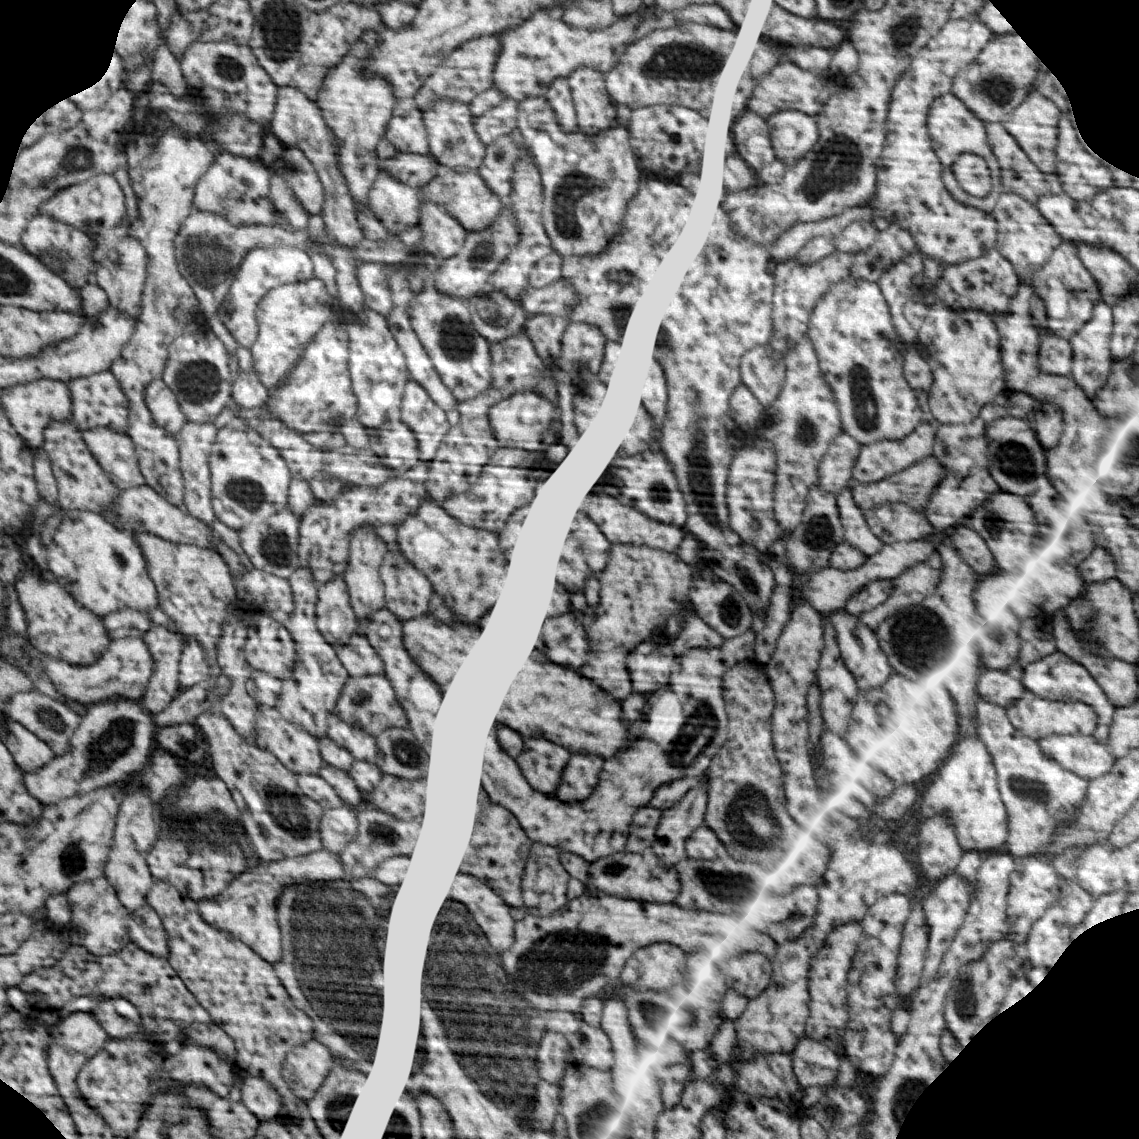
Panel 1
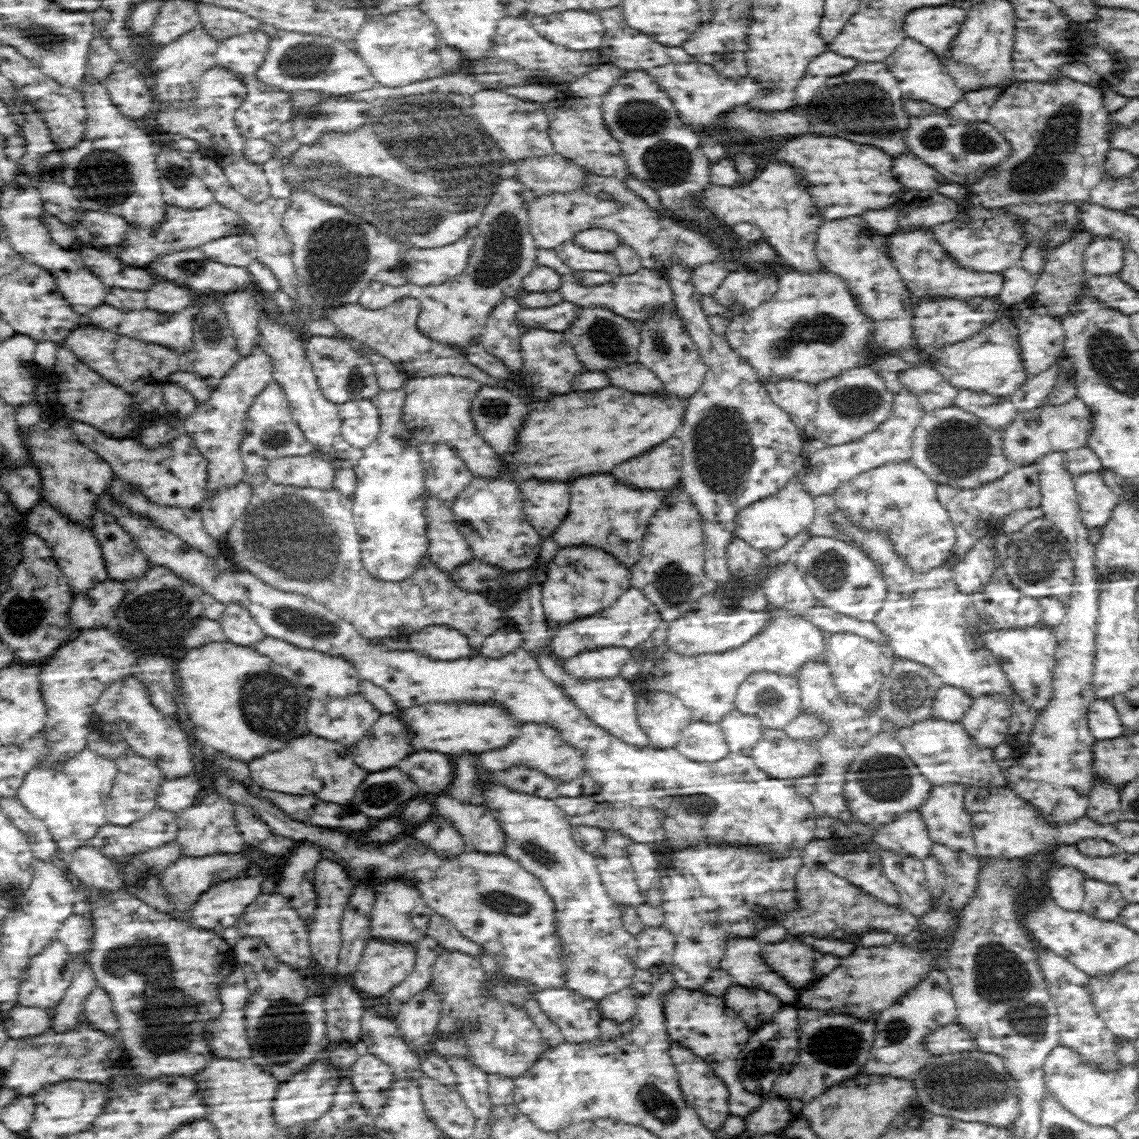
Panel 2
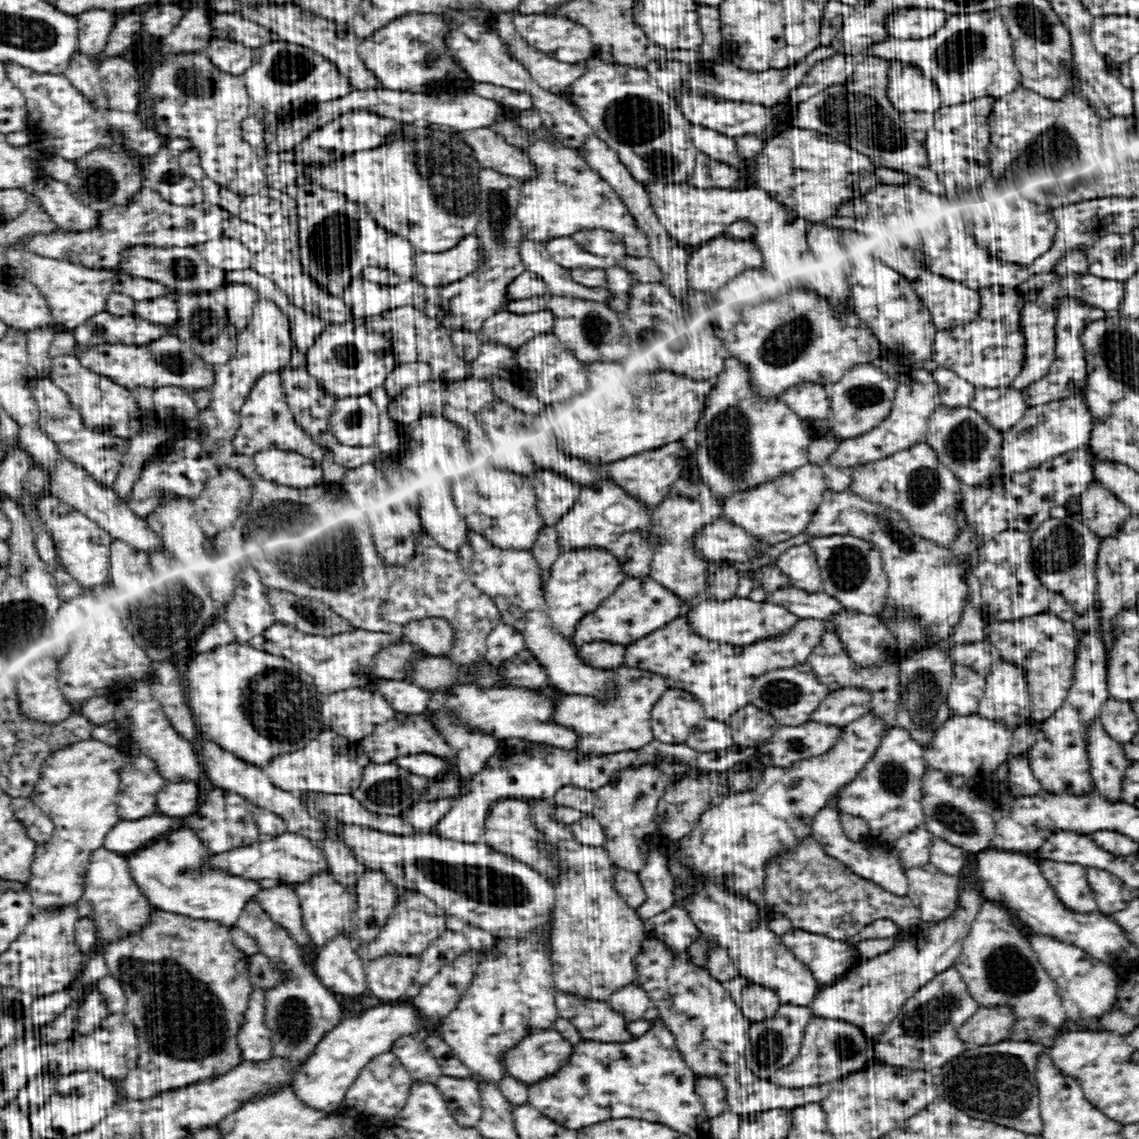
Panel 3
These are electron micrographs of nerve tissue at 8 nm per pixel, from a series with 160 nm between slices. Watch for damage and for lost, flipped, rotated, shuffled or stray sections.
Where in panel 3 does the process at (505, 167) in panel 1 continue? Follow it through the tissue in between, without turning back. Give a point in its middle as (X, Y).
(913, 850)

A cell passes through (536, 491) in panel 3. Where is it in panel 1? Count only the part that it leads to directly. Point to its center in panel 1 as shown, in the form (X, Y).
(563, 638)

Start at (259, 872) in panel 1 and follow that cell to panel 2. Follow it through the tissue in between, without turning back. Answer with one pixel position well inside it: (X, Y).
(521, 129)

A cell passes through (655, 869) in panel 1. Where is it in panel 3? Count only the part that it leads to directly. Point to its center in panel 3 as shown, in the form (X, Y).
(349, 360)

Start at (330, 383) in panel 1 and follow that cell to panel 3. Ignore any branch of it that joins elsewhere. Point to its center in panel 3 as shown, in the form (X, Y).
(914, 482)

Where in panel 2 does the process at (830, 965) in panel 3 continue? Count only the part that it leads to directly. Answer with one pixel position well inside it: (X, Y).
(794, 961)

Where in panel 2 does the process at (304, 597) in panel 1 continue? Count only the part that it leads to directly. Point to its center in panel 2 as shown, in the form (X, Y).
(635, 296)

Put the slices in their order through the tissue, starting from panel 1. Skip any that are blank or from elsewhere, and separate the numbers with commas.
1, 2, 3

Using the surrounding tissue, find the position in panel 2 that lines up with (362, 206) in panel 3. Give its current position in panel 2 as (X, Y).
(370, 202)

